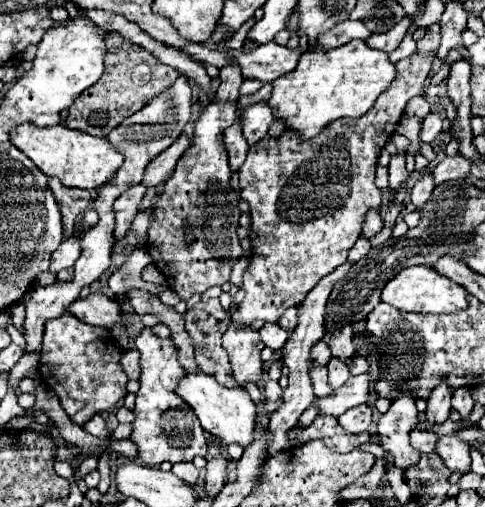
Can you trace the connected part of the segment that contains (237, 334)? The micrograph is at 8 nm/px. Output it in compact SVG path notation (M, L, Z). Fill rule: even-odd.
M230 320L228 330L222 334L222 346L230 356L230 364L238 386L262 380L260 350L264 348L264 342L260 340L260 334L252 330L252 326L234 324Z

